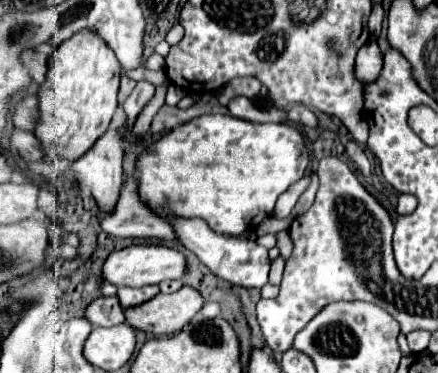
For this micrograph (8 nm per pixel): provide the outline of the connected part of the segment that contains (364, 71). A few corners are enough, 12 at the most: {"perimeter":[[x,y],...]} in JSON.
{"perimeter":[[375,40],[357,52],[355,78],[361,86],[379,78],[383,54]]}

